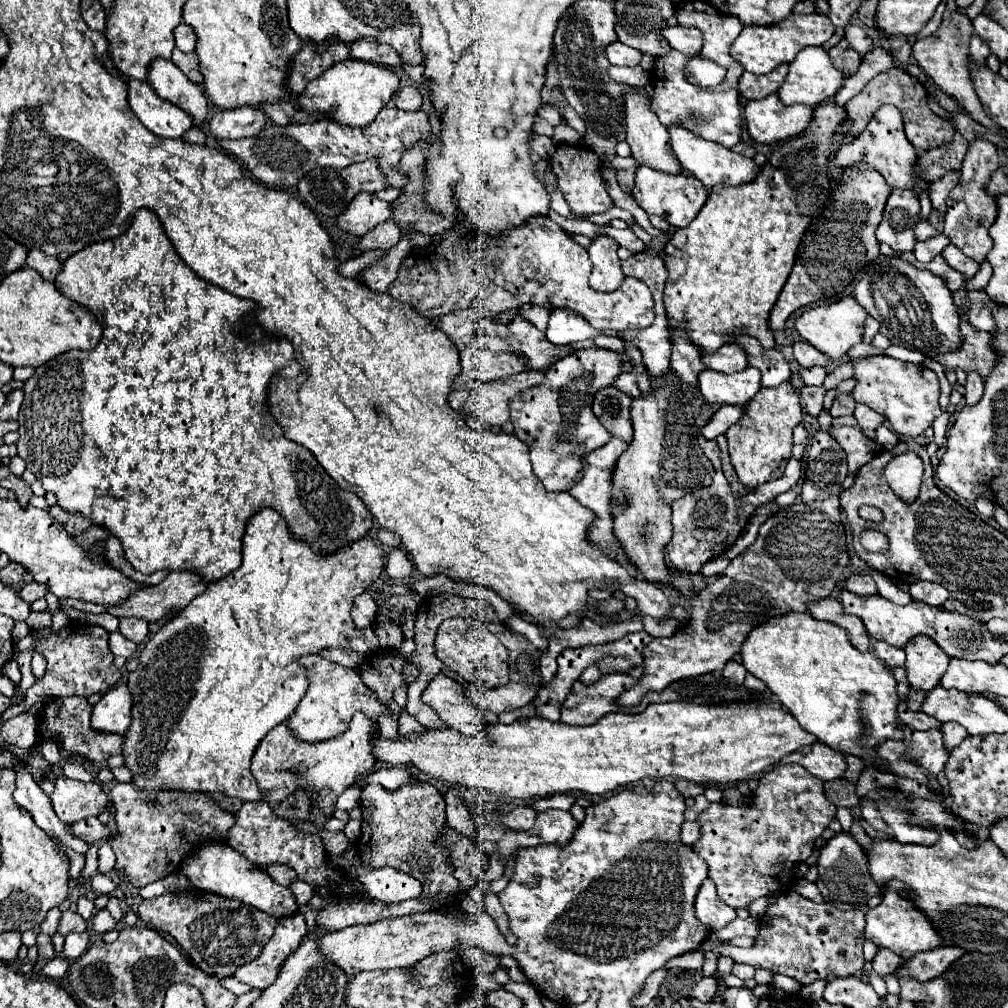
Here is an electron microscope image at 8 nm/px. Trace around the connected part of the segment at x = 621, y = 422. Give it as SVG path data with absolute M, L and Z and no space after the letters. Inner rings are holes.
M613 386L603 388L601 392L595 394L593 400L595 416L615 438L627 444L631 444L633 438L629 410L631 410L631 398Z

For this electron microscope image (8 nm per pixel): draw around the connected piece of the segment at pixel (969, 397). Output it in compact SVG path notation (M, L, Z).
M969 372L967 376L967 384L965 384L965 404L973 406L981 400L983 396L983 380L977 372Z

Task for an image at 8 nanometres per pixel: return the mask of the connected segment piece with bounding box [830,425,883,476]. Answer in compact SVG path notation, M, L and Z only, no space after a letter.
M832 425L830 434L845 450L851 476L855 476L863 464L867 464L875 454L879 454L883 450L881 444L863 438L861 432L853 426Z

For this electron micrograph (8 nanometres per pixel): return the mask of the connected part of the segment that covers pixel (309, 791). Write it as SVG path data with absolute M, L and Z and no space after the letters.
M361 712L351 718L347 732L323 744L299 744L293 736L287 736L283 724L275 726L257 746L251 760L251 774L263 792L263 800L279 818L315 824L317 830L323 830L327 820L335 814L337 798L351 788L359 776L369 774L373 768L375 756L371 756L369 744L375 730L377 724L371 724Z

